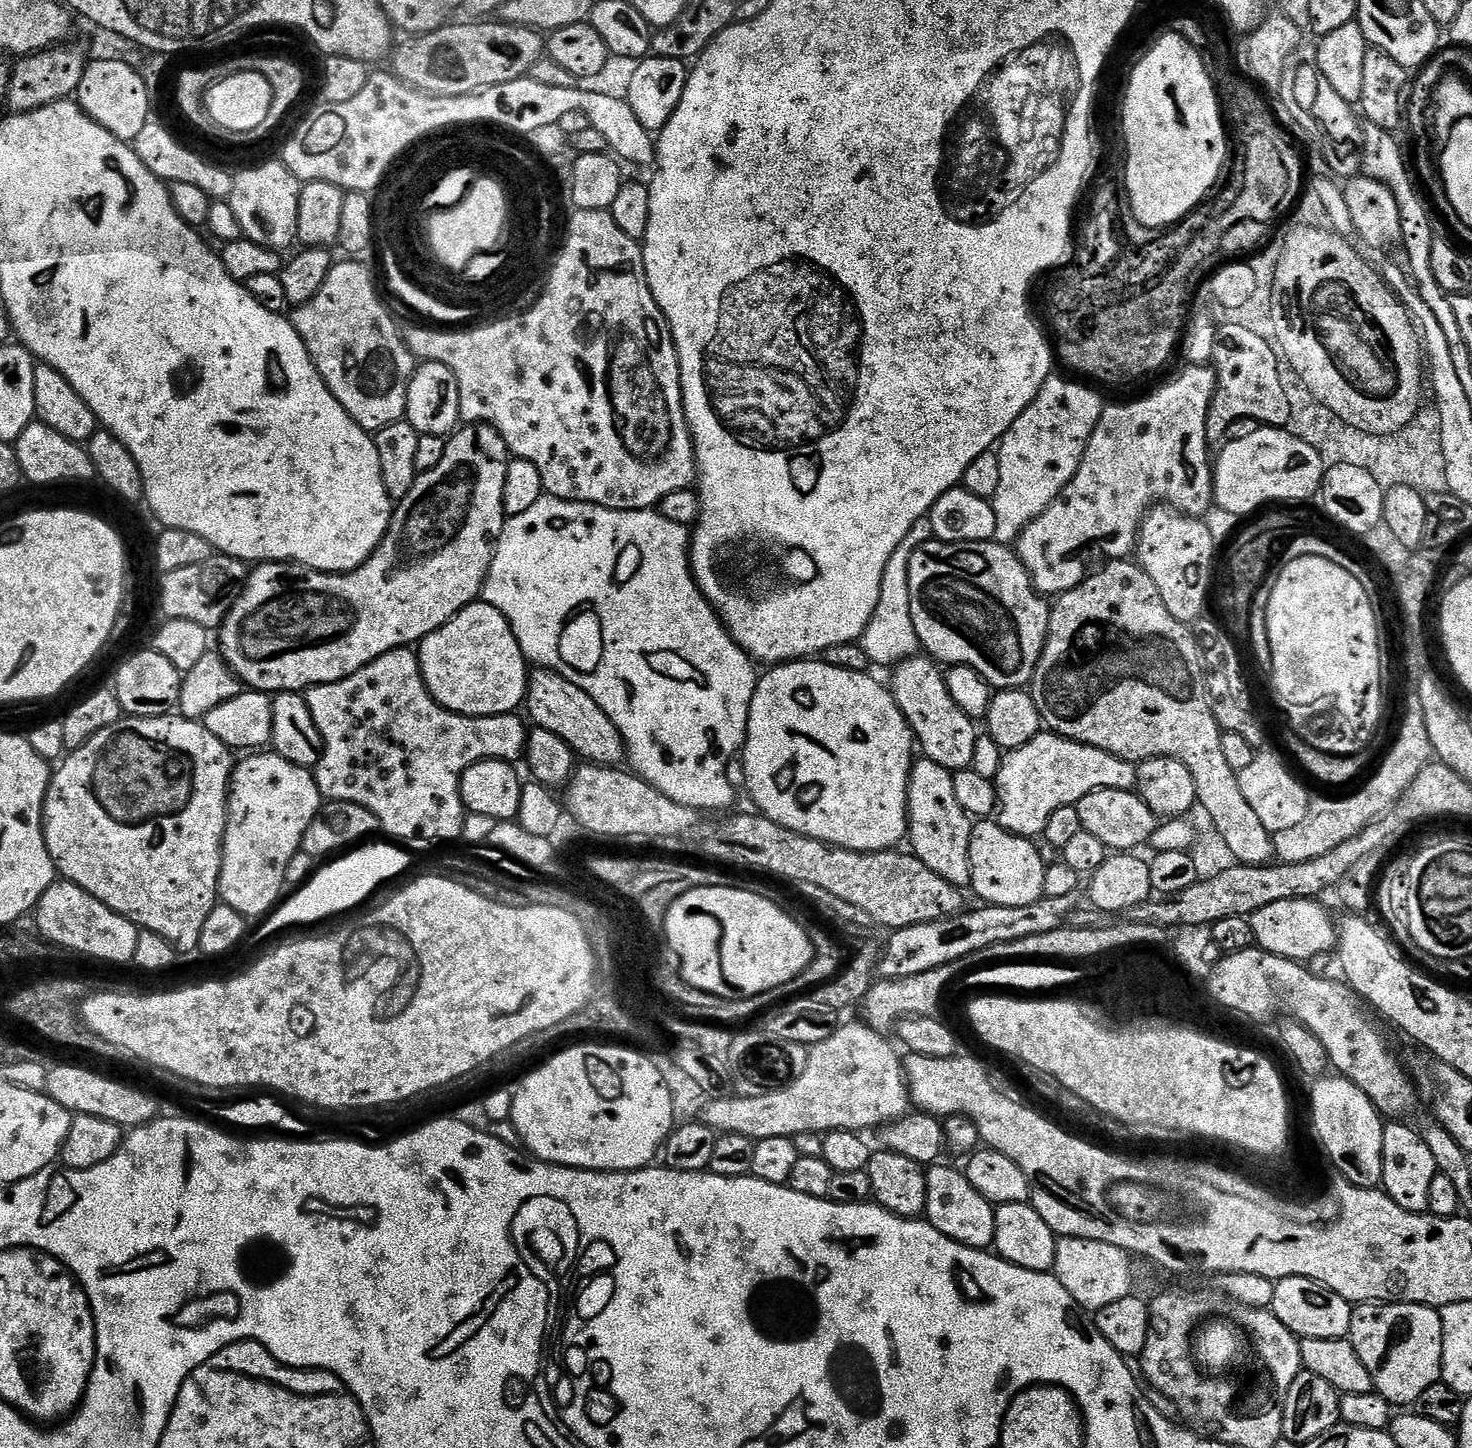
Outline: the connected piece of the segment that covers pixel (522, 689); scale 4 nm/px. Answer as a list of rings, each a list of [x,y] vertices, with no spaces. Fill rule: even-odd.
[[[473,602],[466,605],[450,622],[446,622],[438,630],[430,633],[425,640],[421,640],[418,645],[418,655],[420,658],[420,673],[424,679],[424,685],[428,693],[436,699],[446,710],[457,712],[459,716],[506,716],[517,711],[516,707],[525,703],[528,694],[528,678],[530,675],[529,661],[524,658],[524,651],[520,649],[518,638],[510,626],[510,622],[501,614],[497,608],[483,602]]]

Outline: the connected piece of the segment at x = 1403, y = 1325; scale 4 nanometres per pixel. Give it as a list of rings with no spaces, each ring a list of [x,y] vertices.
[[[1379,1302],[1355,1305],[1346,1339],[1370,1372],[1373,1389],[1387,1404],[1415,1405],[1427,1387],[1441,1383],[1442,1318],[1435,1308],[1426,1304]]]

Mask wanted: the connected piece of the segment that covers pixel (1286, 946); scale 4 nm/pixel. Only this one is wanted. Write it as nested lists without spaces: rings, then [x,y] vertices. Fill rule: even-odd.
[[[1296,898],[1274,902],[1248,918],[1257,947],[1300,963],[1312,962],[1337,945],[1336,924],[1315,899]]]

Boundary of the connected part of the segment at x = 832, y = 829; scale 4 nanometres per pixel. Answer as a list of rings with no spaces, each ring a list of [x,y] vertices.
[[[805,658],[785,662],[759,677],[756,685],[756,693],[750,702],[750,714],[748,715],[748,736],[744,740],[742,757],[744,756],[744,780],[748,783],[748,792],[752,800],[757,804],[759,815],[778,822],[786,830],[794,830],[806,838],[820,840],[824,844],[830,844],[833,848],[845,848],[855,852],[887,852],[895,849],[900,839],[902,841],[909,835],[909,780],[911,778],[914,755],[914,737],[912,727],[907,718],[896,704],[891,691],[884,688],[865,672],[851,672],[842,669],[839,663],[819,664],[819,659]]]

